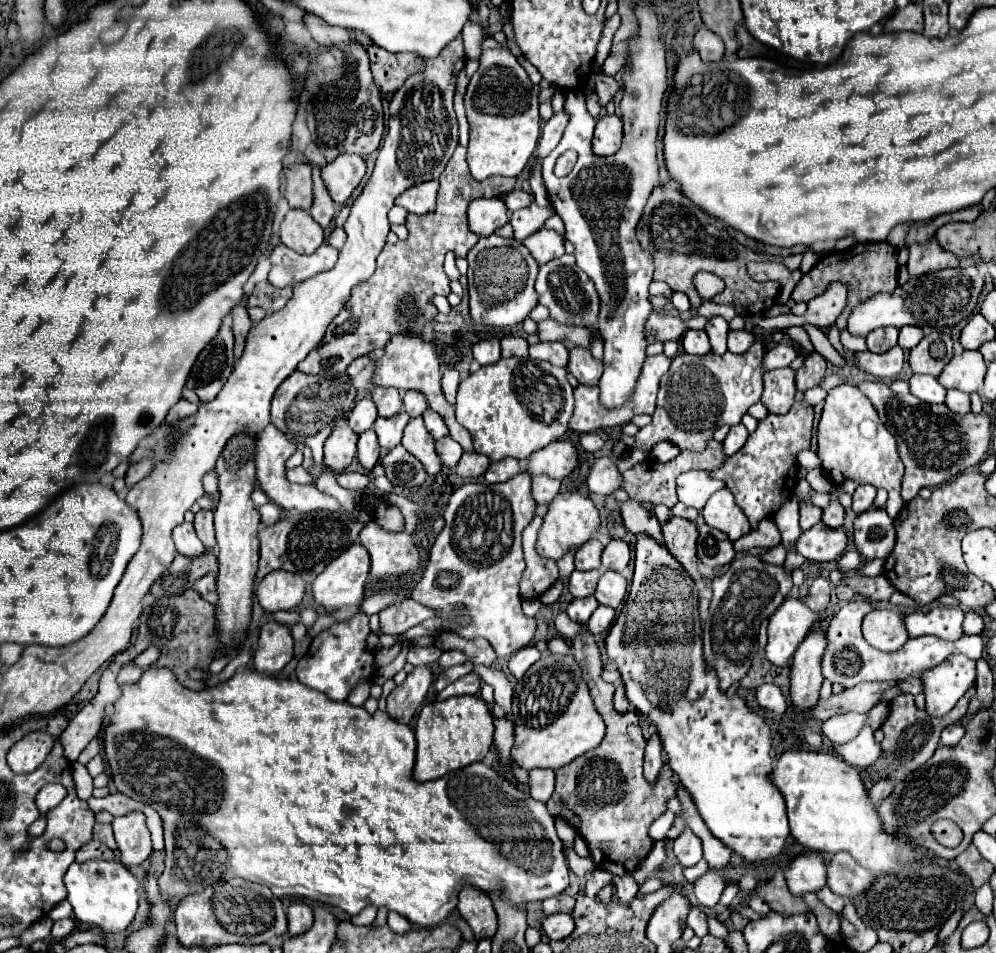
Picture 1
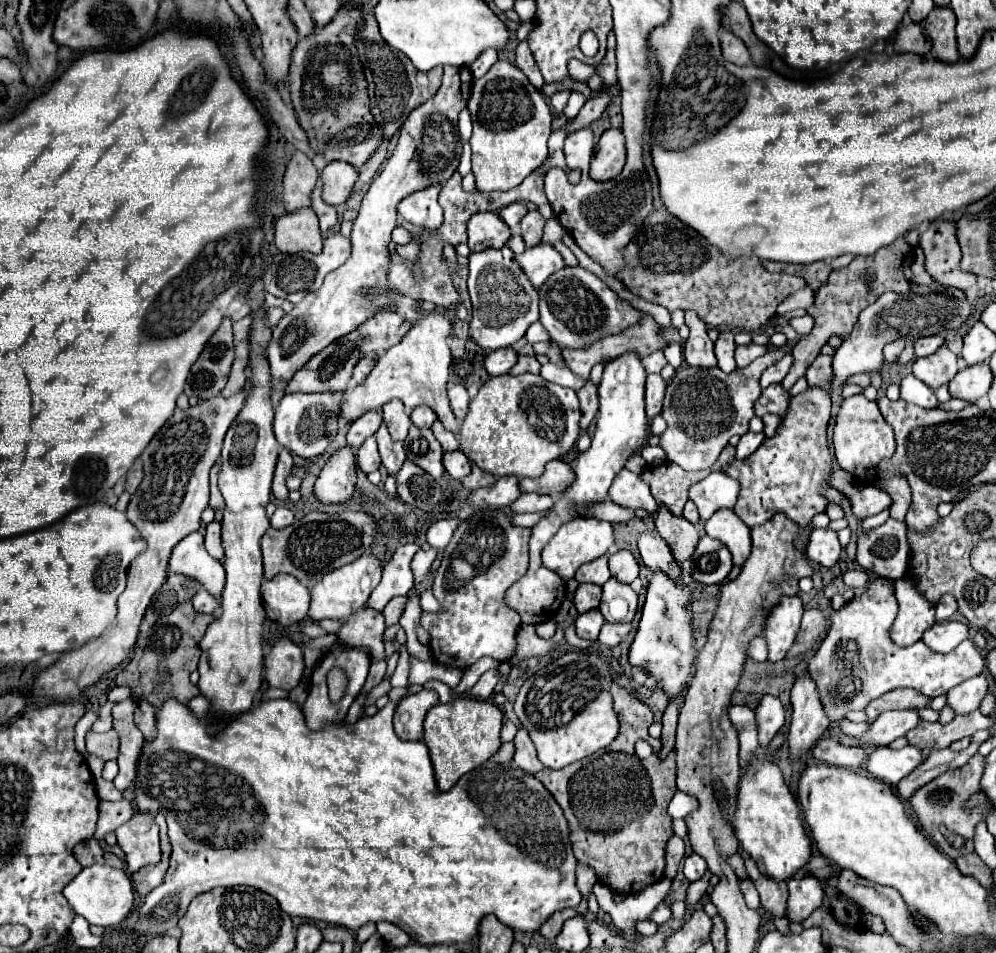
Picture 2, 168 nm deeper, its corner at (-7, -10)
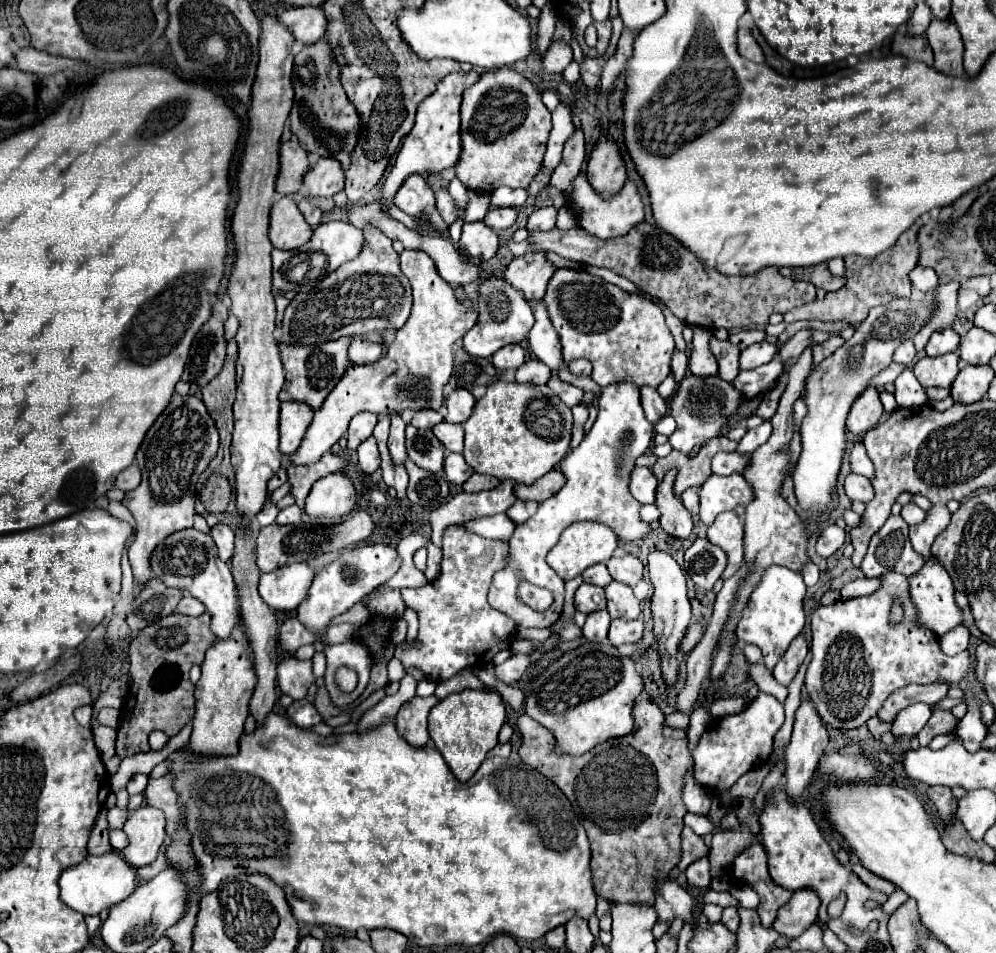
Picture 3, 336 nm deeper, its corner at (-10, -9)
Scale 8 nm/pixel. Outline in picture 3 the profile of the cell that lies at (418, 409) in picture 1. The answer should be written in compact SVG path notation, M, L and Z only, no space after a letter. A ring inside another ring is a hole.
M421 409L413 415L411 419L411 425L419 427L419 429L433 429L437 423L443 421L443 415L439 411L433 411L433 409Z

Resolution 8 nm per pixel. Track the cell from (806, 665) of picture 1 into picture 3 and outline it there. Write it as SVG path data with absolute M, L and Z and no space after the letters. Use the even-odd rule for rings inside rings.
M807 699L807 701L801 701L799 709L795 711L795 725L793 725L793 735L791 735L791 743L789 743L789 749L785 751L785 775L787 775L787 785L785 785L785 791L789 797L797 799L805 787L809 785L815 769L817 769L817 763L825 751L829 743L829 733L819 717L819 713L815 713L815 705Z

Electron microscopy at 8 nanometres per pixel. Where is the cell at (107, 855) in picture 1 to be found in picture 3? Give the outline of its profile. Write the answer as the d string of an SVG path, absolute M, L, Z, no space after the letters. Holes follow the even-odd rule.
M103 809L95 821L95 829L91 831L89 843L87 843L87 853L89 855L103 855L113 851L109 845L109 833L107 833L107 809Z

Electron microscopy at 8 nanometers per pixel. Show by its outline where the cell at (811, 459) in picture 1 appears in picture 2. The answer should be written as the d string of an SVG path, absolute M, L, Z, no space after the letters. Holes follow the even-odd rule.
M834 470L830 484L850 500L850 508L858 518L878 514L892 504L892 498L884 490L870 484L860 484L844 470Z

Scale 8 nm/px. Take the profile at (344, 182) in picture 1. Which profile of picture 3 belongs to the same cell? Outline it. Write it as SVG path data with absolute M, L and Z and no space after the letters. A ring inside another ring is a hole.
M319 159L303 179L311 197L333 197L345 187L345 171L335 159Z

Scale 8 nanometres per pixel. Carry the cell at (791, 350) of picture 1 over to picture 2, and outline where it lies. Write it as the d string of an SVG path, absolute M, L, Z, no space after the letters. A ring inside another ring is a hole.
M784 356L780 362L776 362L774 366L766 368L762 372L762 378L760 378L760 388L768 388L770 384L776 384L776 382L782 382L782 378L786 376L786 372L790 370L792 366L792 356Z

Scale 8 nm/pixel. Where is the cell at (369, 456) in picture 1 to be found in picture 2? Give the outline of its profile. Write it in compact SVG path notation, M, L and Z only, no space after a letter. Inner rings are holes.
M370 436L356 452L356 464L364 474L370 474L374 470L380 468L380 454L378 454L378 446L376 446L376 438Z

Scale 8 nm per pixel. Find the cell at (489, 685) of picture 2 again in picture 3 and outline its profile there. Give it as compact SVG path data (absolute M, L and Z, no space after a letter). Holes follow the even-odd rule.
M513 655L503 665L497 665L495 667L495 675L505 685L513 685L527 671L529 663L531 663L531 657L529 655Z

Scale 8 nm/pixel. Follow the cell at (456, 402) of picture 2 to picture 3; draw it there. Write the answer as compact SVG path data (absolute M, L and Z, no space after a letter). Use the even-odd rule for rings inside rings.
M455 389L447 397L447 417L449 423L463 423L469 419L475 405L475 397L467 389Z

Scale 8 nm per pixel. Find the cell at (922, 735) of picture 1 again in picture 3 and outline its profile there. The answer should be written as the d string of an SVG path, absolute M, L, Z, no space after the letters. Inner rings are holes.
M933 709L931 719L927 721L927 725L923 727L923 731L919 731L919 741L921 745L929 745L929 741L937 735L949 735L955 733L959 721L955 721L955 717L951 715L951 711L941 711L941 709Z

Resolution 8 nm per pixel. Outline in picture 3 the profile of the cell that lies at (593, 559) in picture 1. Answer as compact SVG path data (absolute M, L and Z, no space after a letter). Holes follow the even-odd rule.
M599 563L599 565L591 565L591 569L583 571L583 581L597 585L597 587L605 587L607 585L605 581L611 581L611 575L609 575L605 563Z

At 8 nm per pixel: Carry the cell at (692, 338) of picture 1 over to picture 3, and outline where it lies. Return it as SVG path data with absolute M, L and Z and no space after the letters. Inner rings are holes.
M693 327L693 351L689 357L689 369L693 375L709 377L717 373L717 361L709 349L709 339L711 339L711 331Z

